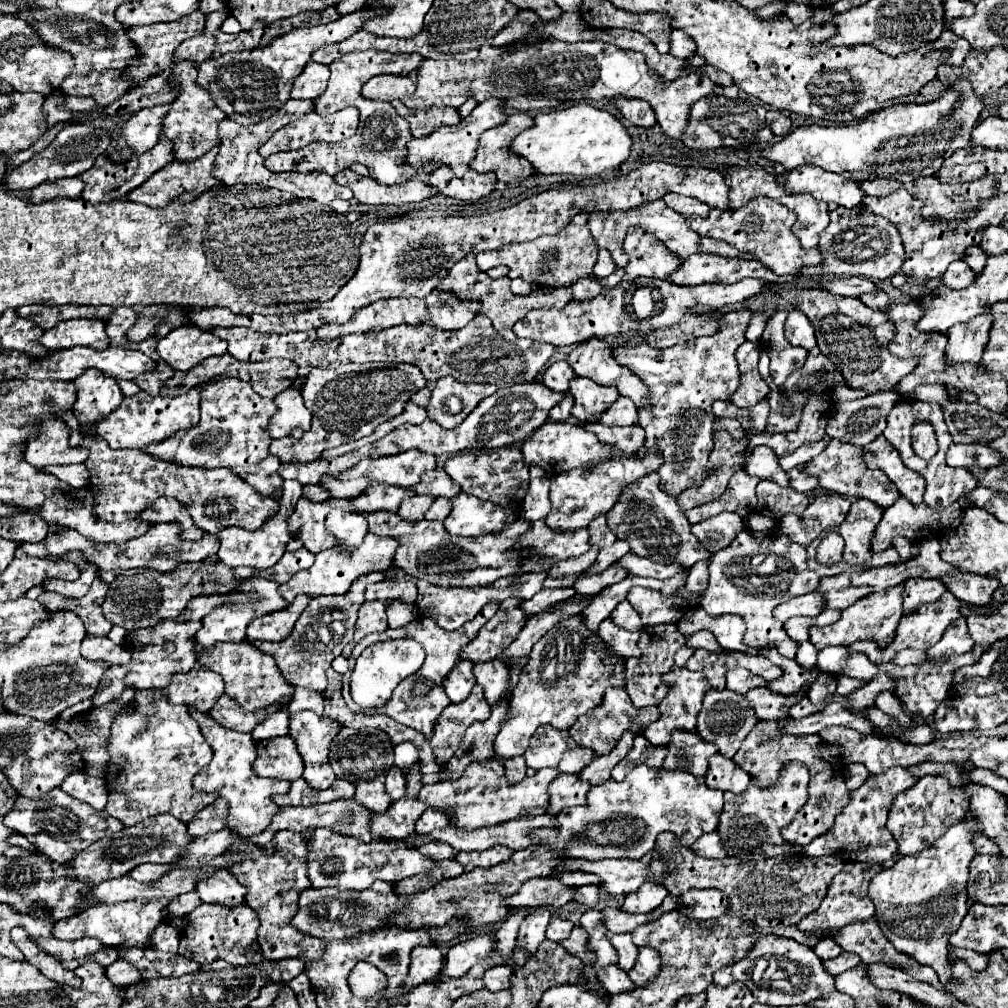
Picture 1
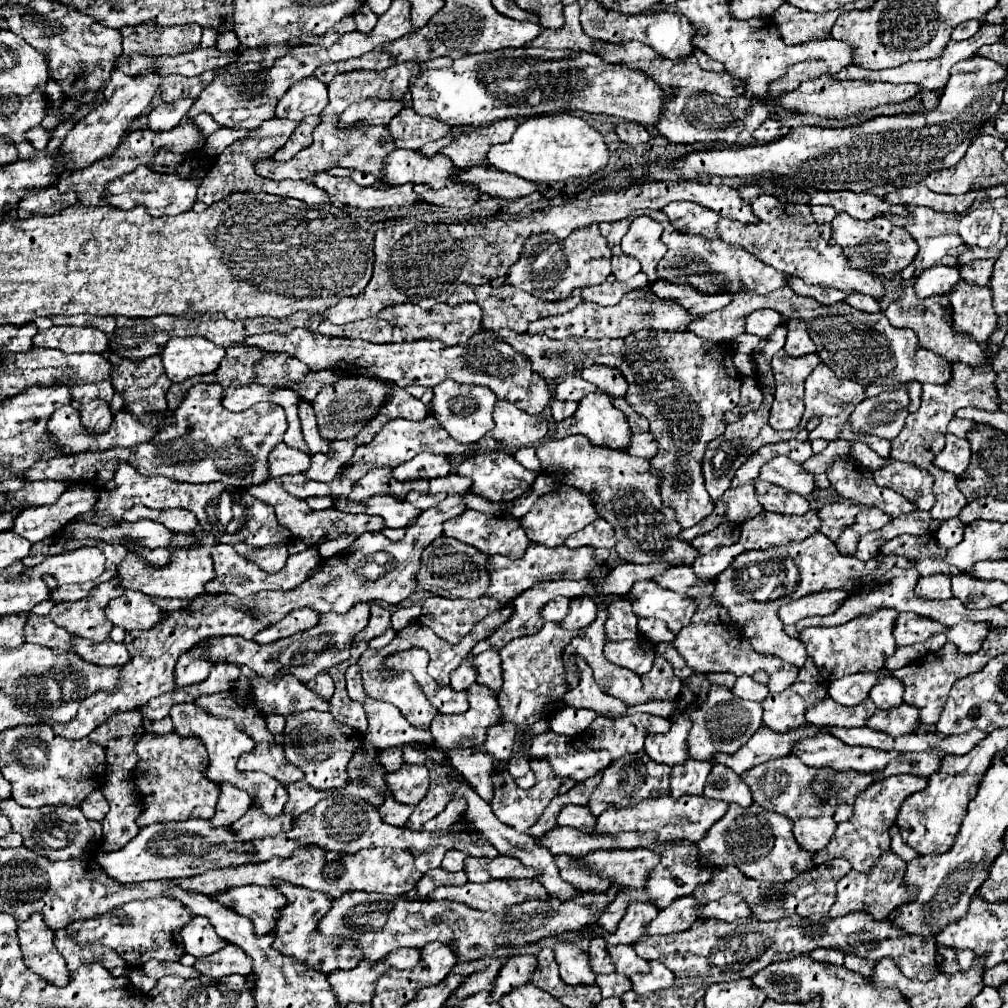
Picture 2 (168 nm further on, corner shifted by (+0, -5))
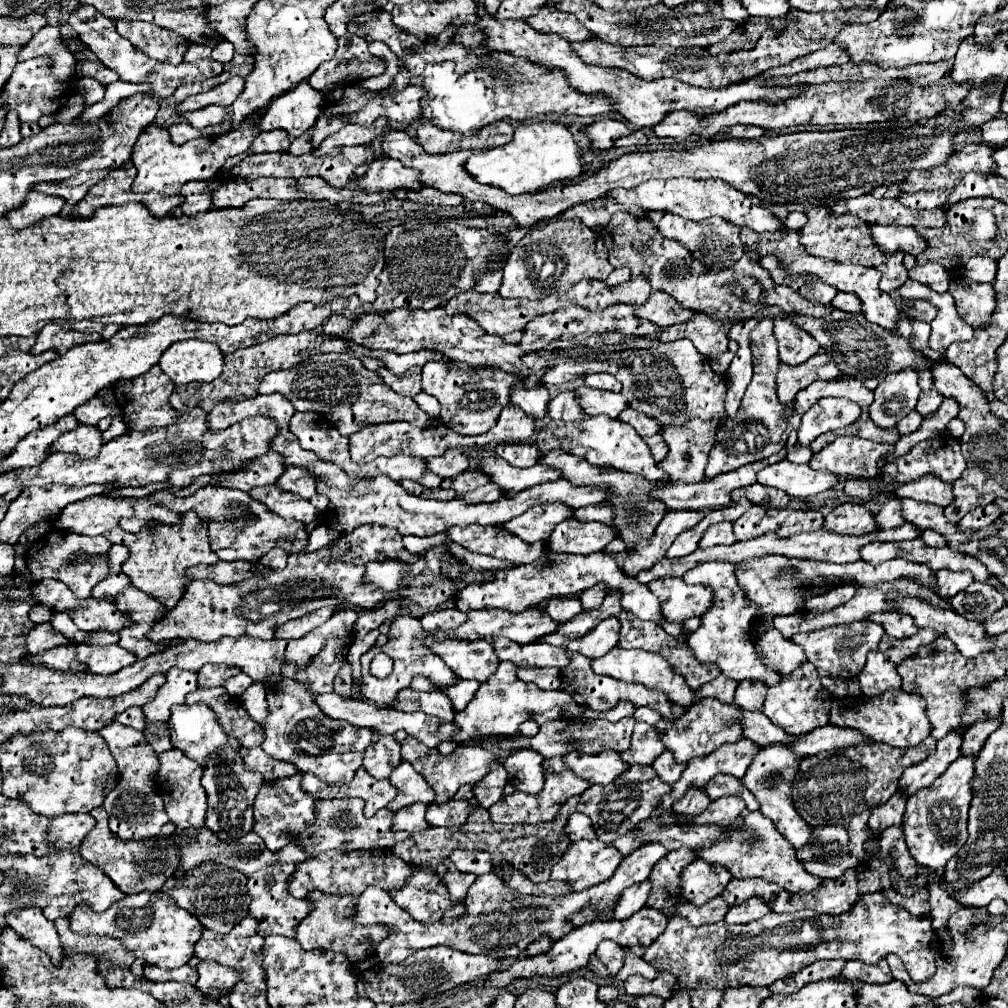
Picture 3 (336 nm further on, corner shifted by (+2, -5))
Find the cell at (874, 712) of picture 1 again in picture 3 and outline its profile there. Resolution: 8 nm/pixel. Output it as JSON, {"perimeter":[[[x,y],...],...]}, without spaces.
{"perimeter":[[[888,691],[876,697],[842,697],[834,699],[830,709],[830,723],[840,727],[856,727],[874,741],[884,741],[892,747],[914,747],[930,735],[930,723],[924,715],[924,699],[906,691]]]}

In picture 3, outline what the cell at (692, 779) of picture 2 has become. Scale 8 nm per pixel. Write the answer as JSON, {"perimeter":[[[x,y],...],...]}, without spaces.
{"perimeter":[[[690,787],[686,791],[686,795],[672,805],[672,809],[680,815],[698,815],[700,811],[704,811],[704,807],[708,803],[710,803],[710,799],[708,799],[708,795],[704,795],[704,791]]]}

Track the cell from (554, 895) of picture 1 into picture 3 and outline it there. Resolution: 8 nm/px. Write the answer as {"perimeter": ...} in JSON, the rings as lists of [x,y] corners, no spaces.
{"perimeter":[[[414,867],[412,879],[408,879],[404,887],[392,891],[392,899],[416,921],[440,921],[444,911],[454,907],[454,901],[438,875],[422,867]]]}

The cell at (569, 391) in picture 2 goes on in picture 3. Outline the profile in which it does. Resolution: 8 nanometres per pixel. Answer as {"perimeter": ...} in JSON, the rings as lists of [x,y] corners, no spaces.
{"perimeter":[[[580,385],[574,389],[576,401],[588,415],[608,415],[616,419],[624,407],[628,407],[628,401],[620,393],[604,391],[604,389],[592,389],[586,385]]]}

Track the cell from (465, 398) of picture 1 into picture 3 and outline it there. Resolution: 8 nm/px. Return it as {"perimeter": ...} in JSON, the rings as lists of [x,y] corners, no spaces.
{"perimeter":[[[428,363],[422,369],[422,391],[434,395],[440,401],[440,423],[454,429],[460,435],[482,435],[496,425],[500,411],[508,405],[508,391],[520,377],[502,369],[484,371],[484,375],[468,375],[468,365],[456,363],[456,371],[448,371],[442,363]]]}

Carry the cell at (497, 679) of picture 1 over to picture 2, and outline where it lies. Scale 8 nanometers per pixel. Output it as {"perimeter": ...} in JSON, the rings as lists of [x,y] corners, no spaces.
{"perimeter":[[[488,649],[480,655],[474,655],[472,667],[478,673],[478,683],[490,687],[494,693],[500,691],[502,687],[502,667],[500,667],[500,657],[498,651]]]}

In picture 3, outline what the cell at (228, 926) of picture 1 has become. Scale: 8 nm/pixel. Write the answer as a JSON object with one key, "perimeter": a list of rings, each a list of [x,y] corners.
{"perimeter":[[[200,961],[198,963],[198,973],[200,979],[196,981],[196,987],[206,993],[206,995],[226,995],[226,991],[230,991],[228,987],[234,987],[240,979],[238,969],[234,967],[224,967],[216,961]]]}

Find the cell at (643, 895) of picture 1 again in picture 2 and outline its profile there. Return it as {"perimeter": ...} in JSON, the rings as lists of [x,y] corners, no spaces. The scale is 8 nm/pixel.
{"perimeter":[[[630,903],[626,917],[620,921],[618,929],[610,935],[606,935],[606,931],[602,931],[600,927],[590,927],[588,935],[590,937],[604,937],[610,945],[636,945],[646,937],[646,925],[658,915],[658,907],[654,907],[652,903]]]}

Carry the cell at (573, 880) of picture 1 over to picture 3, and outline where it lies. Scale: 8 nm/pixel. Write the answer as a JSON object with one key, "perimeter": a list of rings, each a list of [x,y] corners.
{"perimeter":[[[572,841],[552,865],[550,879],[566,881],[574,891],[592,887],[612,877],[620,865],[620,851],[600,841]]]}

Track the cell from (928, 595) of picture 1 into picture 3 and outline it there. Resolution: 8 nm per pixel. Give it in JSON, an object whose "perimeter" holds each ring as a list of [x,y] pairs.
{"perimeter":[[[942,569],[936,573],[936,593],[942,599],[952,599],[956,593],[964,591],[972,581],[974,579],[968,573],[954,573],[954,571]]]}

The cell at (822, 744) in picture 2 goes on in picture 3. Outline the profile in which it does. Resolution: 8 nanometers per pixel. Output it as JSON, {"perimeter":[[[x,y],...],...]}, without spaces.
{"perimeter":[[[762,711],[744,713],[744,737],[752,739],[754,743],[760,743],[760,745],[780,743],[788,749],[792,749],[792,745],[798,741],[798,735],[788,735],[786,731],[782,731],[780,727],[770,723]]]}

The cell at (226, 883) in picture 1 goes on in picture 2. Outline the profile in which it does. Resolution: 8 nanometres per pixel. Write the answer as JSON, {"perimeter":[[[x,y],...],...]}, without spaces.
{"perimeter":[[[258,885],[234,887],[218,893],[214,899],[224,907],[228,903],[234,903],[234,911],[238,915],[248,917],[254,923],[256,935],[272,933],[282,907],[286,907],[288,903],[286,897],[276,887],[258,887]]]}

